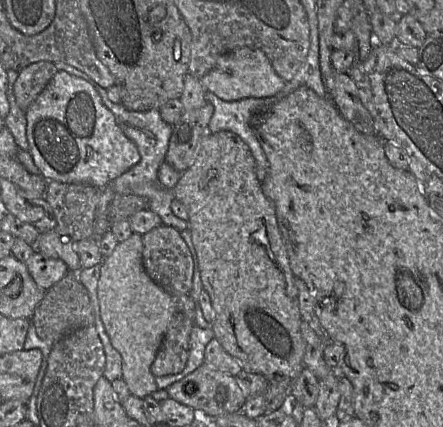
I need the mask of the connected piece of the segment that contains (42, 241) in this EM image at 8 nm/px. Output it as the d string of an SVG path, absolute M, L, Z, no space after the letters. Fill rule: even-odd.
M49 230L39 233L36 244L33 247L36 253L63 260L69 271L80 271L82 267L79 255L73 247L74 242L63 237L56 230Z

